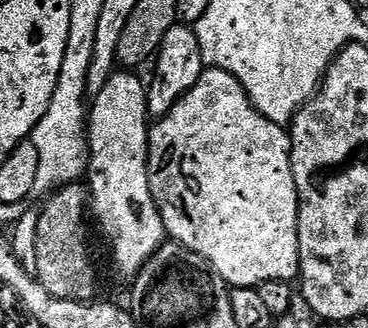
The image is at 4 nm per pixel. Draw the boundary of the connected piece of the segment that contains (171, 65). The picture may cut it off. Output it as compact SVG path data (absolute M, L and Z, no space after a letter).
M176 24L172 28L168 28L164 40L158 46L157 55L153 59L154 75L148 78L146 88L147 115L151 119L163 117L158 123L153 123L150 126L150 163L148 164L150 191L162 217L162 227L173 241L199 254L214 269L214 272L219 274L231 287L257 288L266 281L293 283L293 278L297 279L300 274L298 268L298 193L296 192L296 180L292 176L290 136L287 127L276 124L272 120L268 120L268 116L261 114L244 92L240 80L236 80L236 76L223 70L207 68L206 61L202 59L200 52L197 29L193 25L182 25Z

